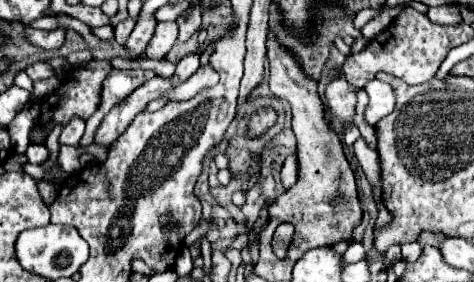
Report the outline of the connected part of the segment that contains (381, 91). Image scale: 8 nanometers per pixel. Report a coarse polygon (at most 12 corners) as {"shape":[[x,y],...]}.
{"shape":[[378,79],[368,81],[364,111],[368,125],[394,109],[394,91]]}

